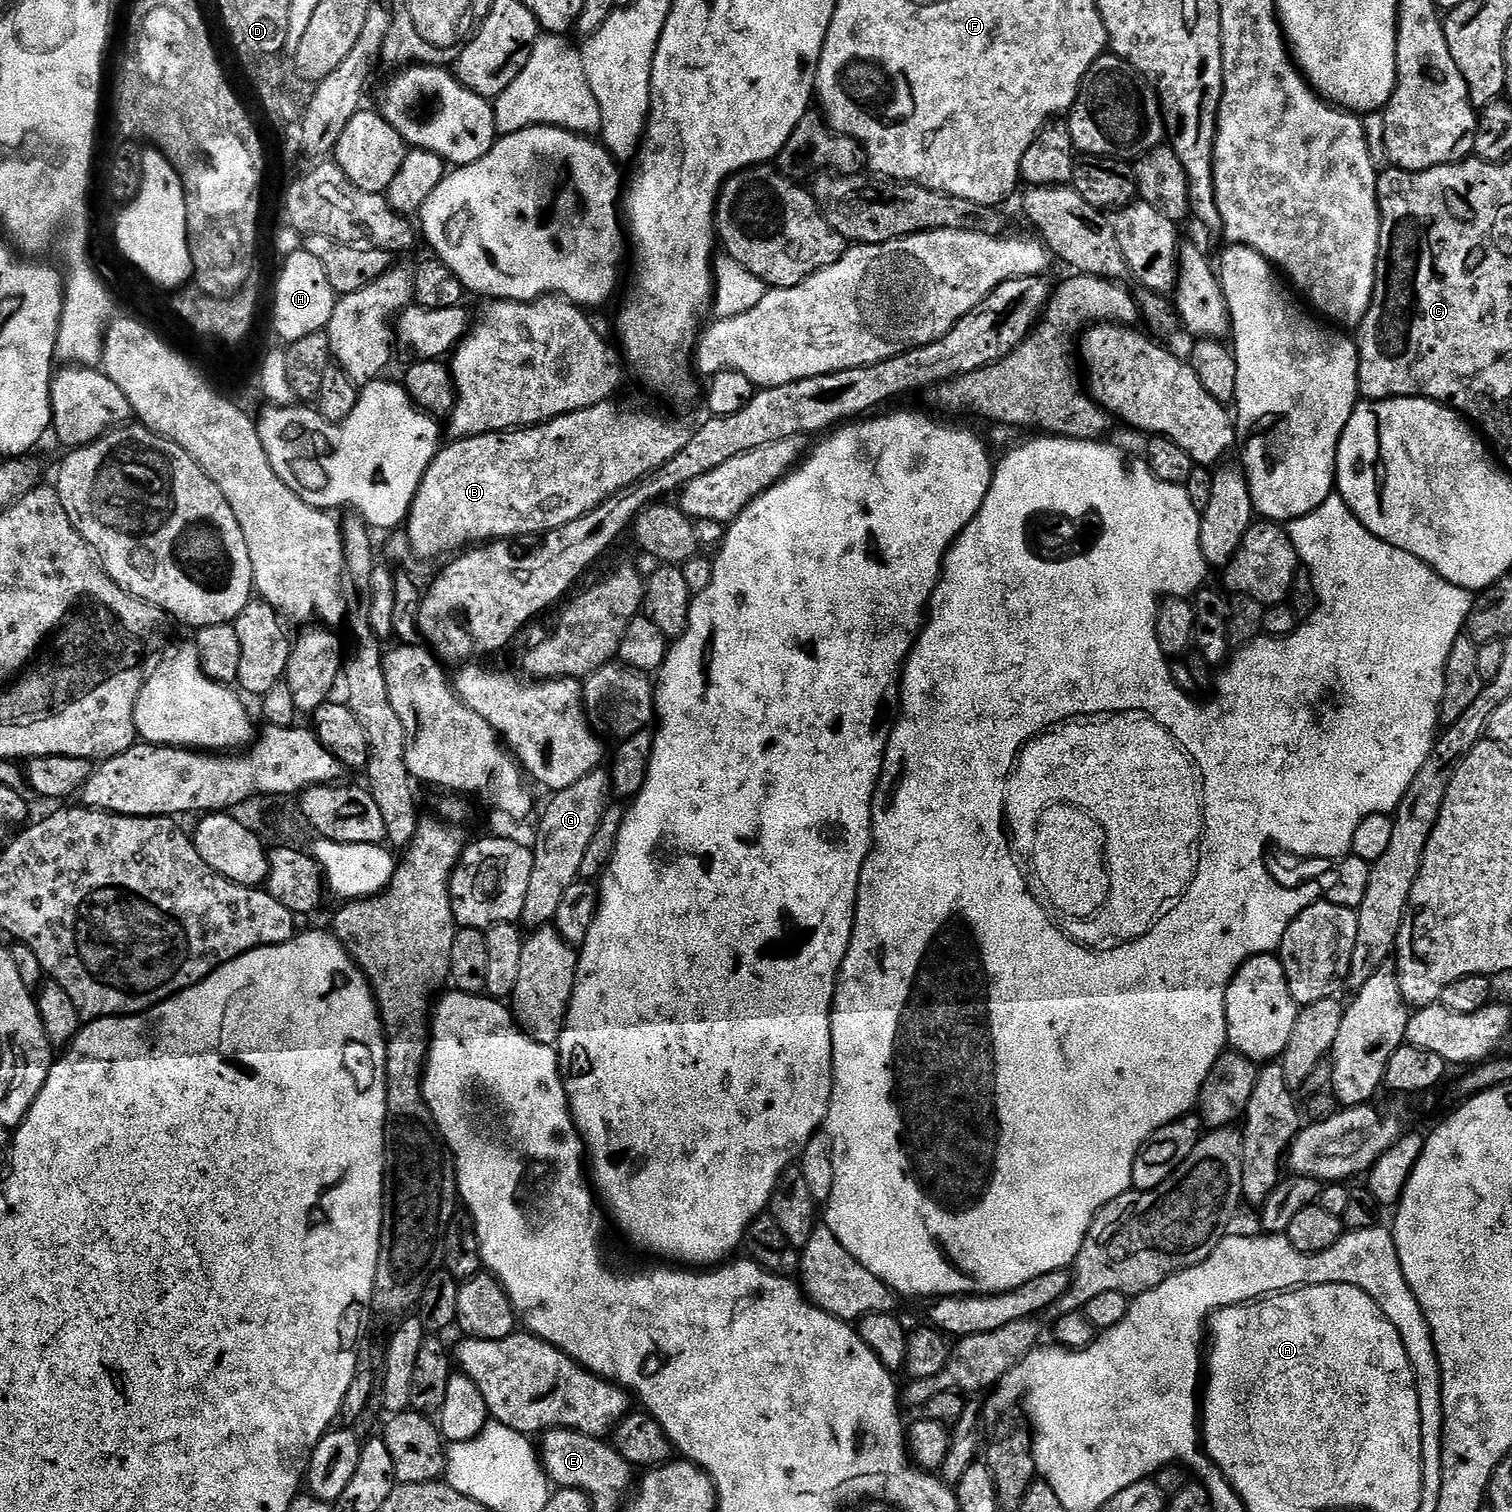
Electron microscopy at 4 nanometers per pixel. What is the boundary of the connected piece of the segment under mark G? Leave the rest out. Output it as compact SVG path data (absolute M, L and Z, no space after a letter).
M602 768L568 786L566 790L555 793L547 804L538 824L536 844L533 843L532 868L529 889L523 902L523 914L520 922L535 930L545 927L555 919L558 902L562 900L565 890L579 879L583 855L590 840L597 832L606 810L605 796L610 790L609 773Z

